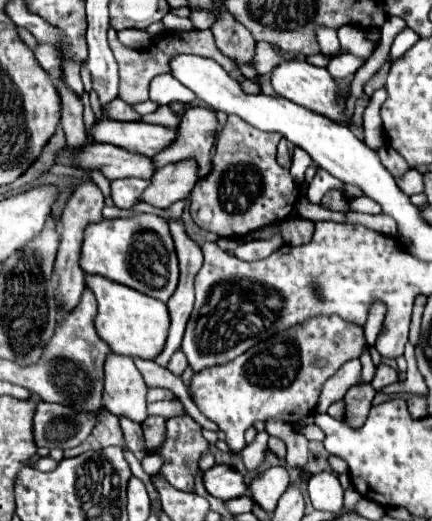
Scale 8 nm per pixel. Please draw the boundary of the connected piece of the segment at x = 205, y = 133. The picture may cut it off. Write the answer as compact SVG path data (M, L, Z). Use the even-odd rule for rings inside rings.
M187 106L181 124L177 128L177 140L163 148L153 160L157 160L157 170L165 164L179 162L185 158L195 158L199 164L199 176L207 176L211 170L211 148L217 134L217 112L201 106Z

